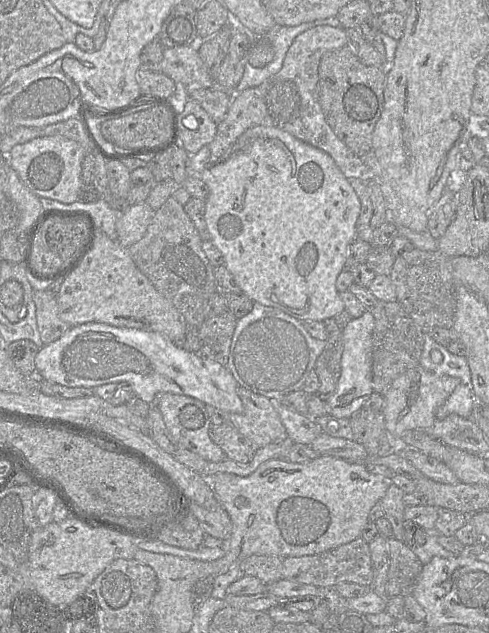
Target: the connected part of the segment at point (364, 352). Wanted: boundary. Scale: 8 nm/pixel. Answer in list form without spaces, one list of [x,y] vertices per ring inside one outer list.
[[[366,310],[361,316],[353,318],[342,330],[343,353],[341,374],[333,395],[325,401],[326,414],[338,418],[350,418],[364,408],[364,403],[374,392],[372,387],[372,334],[374,318]]]

